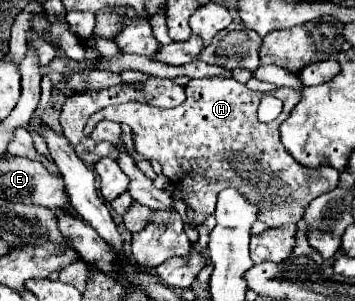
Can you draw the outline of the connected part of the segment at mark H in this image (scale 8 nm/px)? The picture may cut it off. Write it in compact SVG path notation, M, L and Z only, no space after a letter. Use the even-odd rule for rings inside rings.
M204 78L204 86L196 86L196 84L188 84L188 86L186 86L186 100L184 100L180 106L176 106L176 108L158 108L158 106L152 106L152 104L146 104L146 102L136 102L136 100L126 102L126 104L118 104L118 106L106 106L106 108L102 108L100 112L96 112L94 116L88 118L84 132L90 134L100 120L112 120L112 122L128 124L128 126L132 128L132 132L134 132L134 146L136 146L136 152L138 152L138 154L150 156L150 160L158 160L158 162L162 164L164 176L168 176L174 184L178 184L178 182L180 182L180 184L192 184L194 192L192 192L190 196L186 196L184 202L194 208L194 224L202 224L210 214L214 214L216 194L218 194L222 188L226 188L226 186L236 186L250 202L254 202L254 204L260 208L260 216L258 216L258 218L260 218L262 222L266 222L270 228L280 228L280 226L286 226L286 224L296 224L296 222L304 216L304 210L308 208L308 204L310 204L316 196L320 196L320 194L336 188L336 184L338 184L338 170L332 168L332 166L328 166L328 164L326 164L326 166L318 166L318 168L306 168L306 166L302 166L300 162L296 162L296 160L292 158L292 154L288 154L288 150L286 150L286 148L282 146L282 142L280 142L278 126L280 126L282 120L288 116L288 104L298 104L298 102L300 102L300 98L302 98L302 88L298 88L298 90L294 90L294 88L276 88L276 90L272 90L270 94L278 96L278 98L284 102L282 114L278 116L278 120L274 120L274 122L270 122L270 124L262 124L262 122L258 122L258 118L256 118L256 108L258 108L258 104L260 104L260 100L262 100L262 92L248 90L246 84L240 84L240 82L236 82L234 78Z

